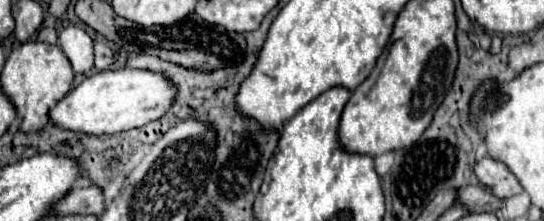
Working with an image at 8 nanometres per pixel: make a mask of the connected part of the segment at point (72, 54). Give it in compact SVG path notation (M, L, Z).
M74 25L66 27L60 33L58 43L64 55L70 59L76 75L86 75L94 67L94 41L84 29Z

